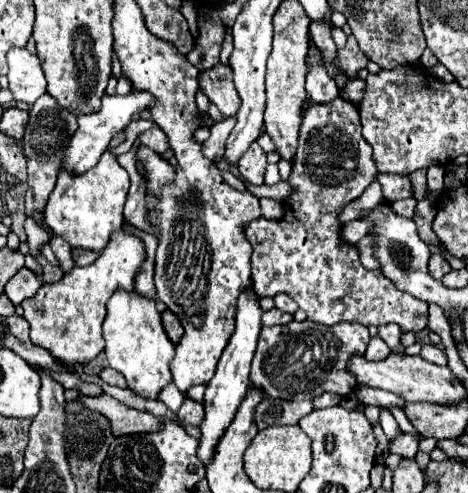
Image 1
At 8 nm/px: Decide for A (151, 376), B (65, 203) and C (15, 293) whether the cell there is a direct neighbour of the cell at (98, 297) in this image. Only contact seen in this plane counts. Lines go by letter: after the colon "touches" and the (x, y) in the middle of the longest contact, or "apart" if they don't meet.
A: touches (105, 313)
B: touches (110, 239)
C: touches (34, 296)

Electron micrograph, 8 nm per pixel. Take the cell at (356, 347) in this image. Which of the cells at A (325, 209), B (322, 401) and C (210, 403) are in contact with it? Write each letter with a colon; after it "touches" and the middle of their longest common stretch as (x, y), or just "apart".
A: touches (337, 323)
B: touches (328, 392)
C: touches (253, 356)

